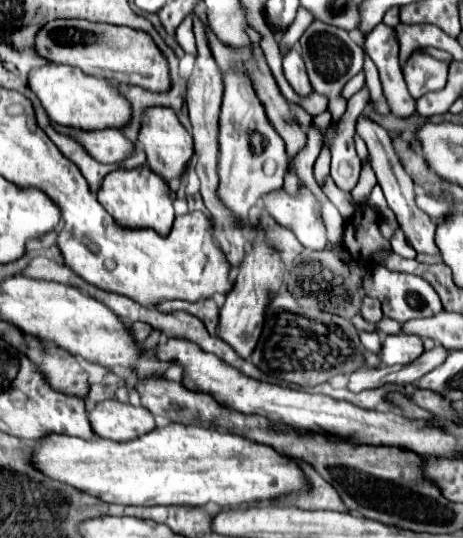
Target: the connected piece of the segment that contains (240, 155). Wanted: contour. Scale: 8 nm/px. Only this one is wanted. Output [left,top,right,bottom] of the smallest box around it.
[218,71,331,221]

